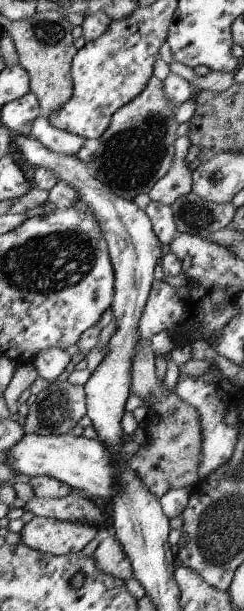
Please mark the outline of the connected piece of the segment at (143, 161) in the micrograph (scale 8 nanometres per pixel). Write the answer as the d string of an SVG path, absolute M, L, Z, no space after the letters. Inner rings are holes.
M150 76L146 87L132 101L117 109L110 118L108 127L97 139L98 148L93 152L90 170L101 185L122 199L132 200L138 193L148 193L170 166L173 159L173 141L177 137L175 130L178 124L172 117L172 111L180 106L166 99L162 91L162 82L155 76Z

